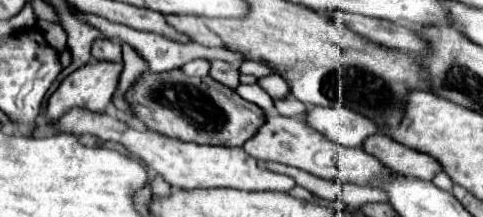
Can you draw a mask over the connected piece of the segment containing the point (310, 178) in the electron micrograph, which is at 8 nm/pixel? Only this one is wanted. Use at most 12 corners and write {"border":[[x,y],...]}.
{"border":[[265,163],[271,171],[285,173],[301,187],[325,201],[339,201],[335,181],[319,179],[301,169]]}

